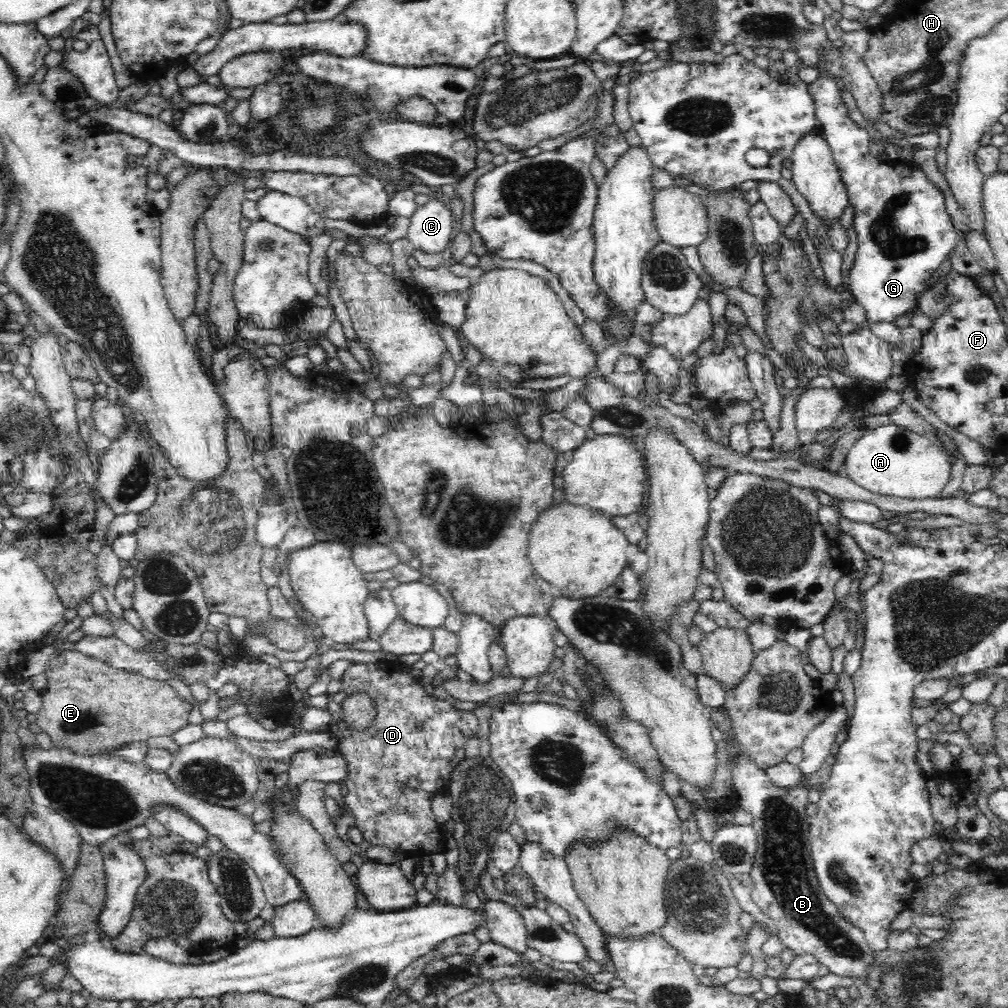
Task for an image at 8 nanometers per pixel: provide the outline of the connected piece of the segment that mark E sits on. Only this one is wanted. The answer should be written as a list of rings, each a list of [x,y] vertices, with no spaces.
[[[66,650],[60,656],[54,656],[50,660],[50,664],[48,664],[46,674],[48,674],[48,686],[46,686],[46,692],[44,692],[44,704],[42,704],[42,708],[39,709],[38,714],[33,719],[41,730],[50,736],[54,744],[59,745],[59,747],[69,747],[73,752],[86,754],[112,752],[129,742],[136,742],[136,740],[147,740],[151,736],[172,736],[189,723],[188,716],[190,716],[192,705],[184,697],[181,697],[178,691],[170,688],[168,683],[162,680],[150,680],[149,677],[138,673],[134,674],[120,668],[114,668],[113,665],[106,663],[101,658],[90,657],[88,653],[78,652],[78,650]]]

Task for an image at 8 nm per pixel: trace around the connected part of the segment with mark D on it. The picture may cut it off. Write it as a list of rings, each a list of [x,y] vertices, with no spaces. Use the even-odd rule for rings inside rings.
[[[352,661],[343,674],[341,683],[342,689],[336,694],[329,695],[327,703],[332,719],[328,731],[338,739],[335,752],[342,755],[347,762],[348,780],[340,782],[341,797],[344,798],[346,808],[351,810],[351,812],[341,810],[337,819],[333,819],[337,835],[352,851],[352,854],[359,854],[363,858],[366,857],[368,848],[374,846],[388,847],[413,856],[429,856],[444,852],[444,833],[441,824],[436,822],[431,807],[432,798],[436,794],[445,792],[452,772],[460,766],[466,752],[464,749],[466,740],[476,737],[478,718],[472,711],[452,707],[448,698],[441,700],[426,695],[418,677],[411,676],[406,671],[398,672],[394,664]],[[356,694],[366,694],[371,698],[371,706],[374,706],[374,716],[370,718],[370,726],[363,733],[350,730],[343,721],[341,713],[344,700]],[[412,777],[422,782],[419,789],[408,789],[406,786],[406,782]],[[350,827],[356,827],[361,831],[363,839],[360,844],[355,844],[346,835]]]

